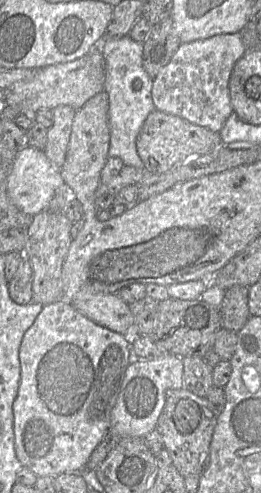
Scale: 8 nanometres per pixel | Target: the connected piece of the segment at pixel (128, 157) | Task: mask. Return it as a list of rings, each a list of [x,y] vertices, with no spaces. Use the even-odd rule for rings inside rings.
[[[128,35],[121,38],[105,37],[100,41],[96,50],[101,51],[106,61],[104,91],[108,94],[109,98],[109,156],[120,158],[126,166],[144,170],[144,163],[137,151],[136,140],[145,120],[154,110],[156,110],[156,107],[152,98],[154,79],[148,75],[143,67],[143,43],[134,41]]]

